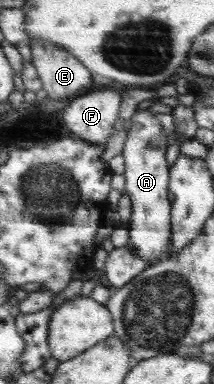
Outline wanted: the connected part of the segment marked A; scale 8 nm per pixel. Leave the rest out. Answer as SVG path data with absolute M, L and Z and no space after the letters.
M136 110L131 117L132 128L122 150L124 157L125 192L130 196L132 214L128 225L128 248L150 263L160 261L170 242L170 199L168 199L168 134L162 129L156 114L148 110Z

